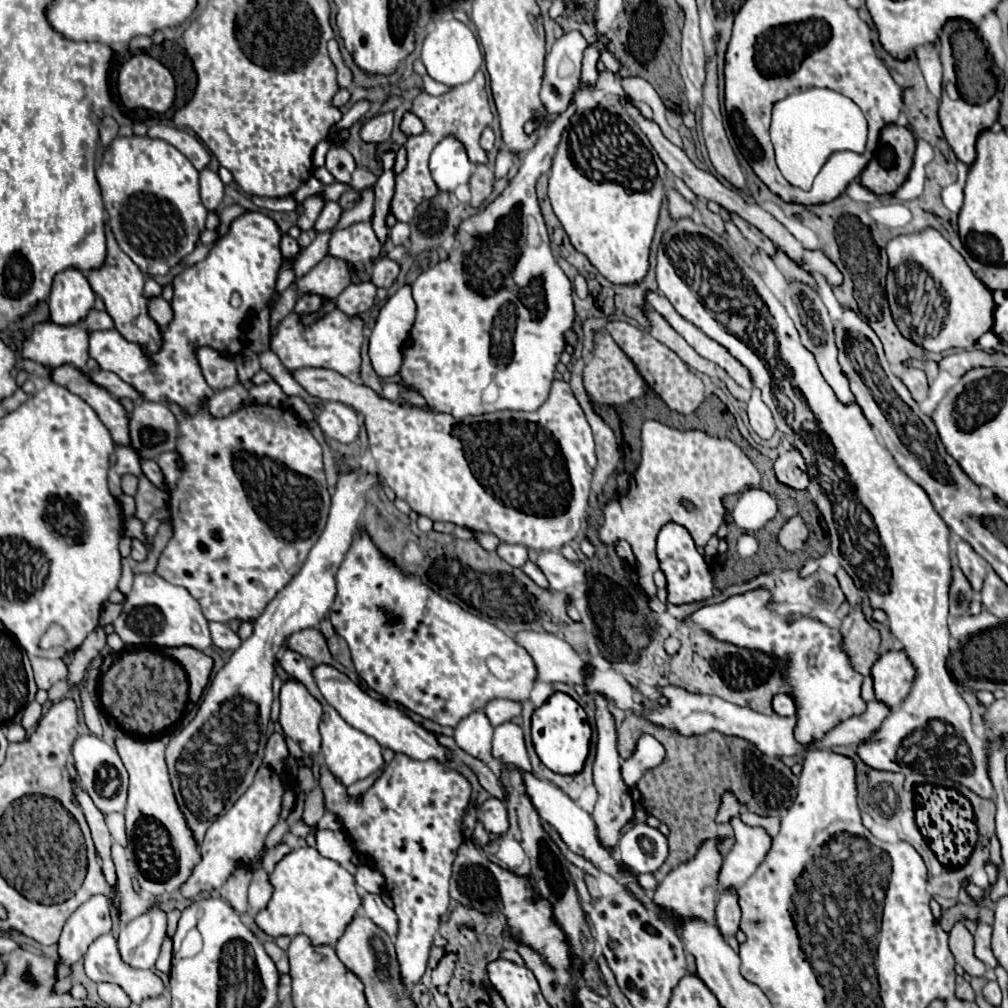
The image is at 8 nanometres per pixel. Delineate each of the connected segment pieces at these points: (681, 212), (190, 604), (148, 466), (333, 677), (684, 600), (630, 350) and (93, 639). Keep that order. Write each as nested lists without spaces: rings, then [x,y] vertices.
[[[669,188],[667,190],[667,200],[669,200],[669,212],[671,212],[671,218],[677,220],[677,218],[683,218],[683,216],[689,216],[695,212],[695,206],[685,202],[683,196],[675,190],[675,188]]]
[[[137,574],[133,590],[125,596],[121,616],[113,622],[115,632],[127,646],[191,646],[201,652],[211,650],[209,622],[199,602],[181,586],[173,586],[159,574]]]
[[[141,460],[141,468],[145,472],[145,476],[153,482],[153,484],[159,484],[163,480],[163,474],[161,474],[161,468],[157,462],[153,460]]]
[[[319,664],[313,668],[313,676],[317,680],[317,686],[323,694],[323,698],[339,712],[339,716],[351,724],[353,728],[365,732],[367,736],[375,738],[383,748],[391,748],[393,752],[401,752],[413,760],[437,760],[437,762],[449,762],[453,758],[453,752],[439,744],[439,738],[437,734],[425,730],[423,726],[415,724],[405,712],[397,710],[397,708],[391,708],[387,706],[385,702],[381,700],[375,700],[371,698],[369,694],[365,694],[355,682],[351,682],[345,674],[341,674],[339,670],[331,668],[331,666],[325,666],[325,664]]]
[[[673,522],[665,524],[657,538],[657,556],[661,562],[661,570],[667,576],[667,598],[671,604],[691,604],[713,596],[711,568],[705,564],[703,556],[695,550],[695,542],[687,532],[687,528]]]
[[[609,322],[607,324],[609,334],[619,344],[619,348],[631,358],[631,362],[637,366],[645,382],[663,398],[663,402],[679,412],[679,414],[691,414],[695,412],[703,402],[703,382],[687,368],[687,364],[667,346],[663,346],[659,340],[655,340],[649,332],[639,330],[627,322]]]
[[[99,626],[99,628],[95,628],[95,630],[85,638],[85,642],[75,650],[72,663],[68,666],[67,675],[71,687],[83,681],[84,673],[90,665],[91,660],[93,660],[93,658],[101,652],[101,648],[105,646],[105,638],[107,638],[107,634],[105,634],[103,628]]]

